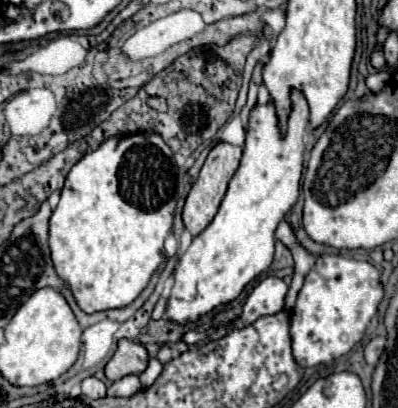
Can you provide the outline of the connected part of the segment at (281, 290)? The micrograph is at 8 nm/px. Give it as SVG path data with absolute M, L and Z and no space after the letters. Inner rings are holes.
M267 276L263 278L245 298L243 304L243 312L241 316L237 316L231 326L233 328L243 328L253 324L257 318L265 316L265 314L277 314L279 310L283 310L285 304L285 294L287 294L287 284L275 276Z

